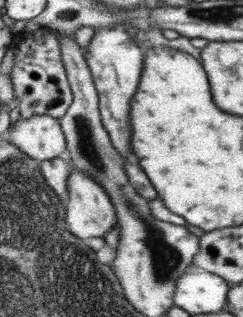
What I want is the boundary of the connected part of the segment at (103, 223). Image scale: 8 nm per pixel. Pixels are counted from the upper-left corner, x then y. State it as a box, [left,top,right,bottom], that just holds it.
[64,165,116,240]

